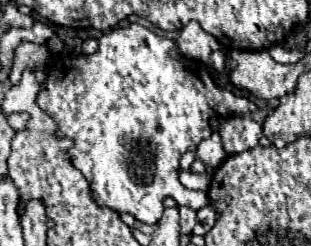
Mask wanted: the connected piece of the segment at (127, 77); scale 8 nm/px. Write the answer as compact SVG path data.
M132 23L130 27L118 27L104 33L100 37L100 49L94 55L80 55L78 59L60 57L52 61L48 67L48 83L38 93L38 105L58 123L58 135L76 141L68 151L68 159L88 179L94 199L118 213L126 211L148 225L160 221L164 197L172 197L178 205L188 205L194 211L208 205L208 195L204 191L190 191L178 181L180 157L184 151L196 149L210 133L218 131L220 119L226 113L244 115L256 109L248 97L220 89L204 63L196 61L194 75L194 65L188 61L190 59L178 53L172 39Z

